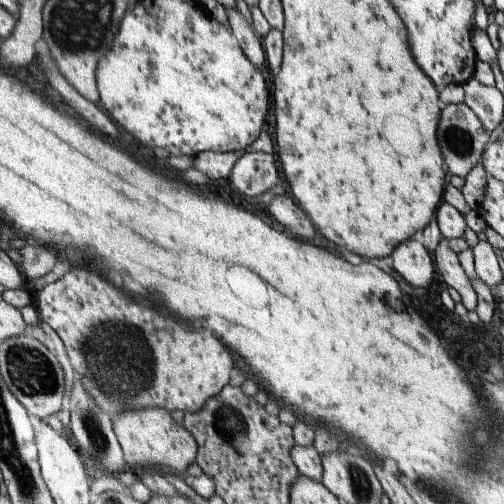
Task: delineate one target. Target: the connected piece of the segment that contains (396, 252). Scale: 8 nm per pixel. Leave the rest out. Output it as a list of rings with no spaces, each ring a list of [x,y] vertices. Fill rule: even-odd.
[[[408,239],[392,251],[393,266],[407,283],[427,288],[436,274],[435,261],[422,240]]]

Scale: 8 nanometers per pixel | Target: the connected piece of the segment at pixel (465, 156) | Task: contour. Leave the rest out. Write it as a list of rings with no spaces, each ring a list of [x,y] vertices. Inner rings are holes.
[[[466,103],[443,106],[440,122],[438,122],[438,128],[436,128],[436,140],[438,140],[438,146],[440,146],[444,165],[449,175],[466,178],[472,172],[472,168],[476,168],[476,165],[480,162],[485,146],[490,140],[490,134]]]

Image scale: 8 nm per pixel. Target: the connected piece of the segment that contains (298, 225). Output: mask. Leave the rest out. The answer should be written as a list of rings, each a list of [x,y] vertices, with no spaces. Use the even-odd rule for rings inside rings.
[[[287,193],[276,195],[269,203],[268,210],[280,228],[288,228],[288,232],[306,240],[315,236],[317,230],[312,221]]]

